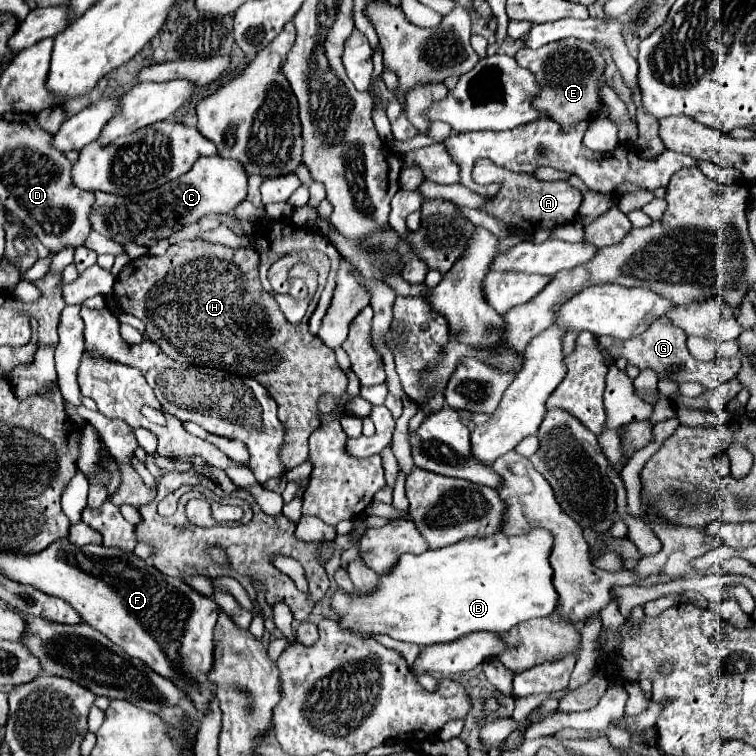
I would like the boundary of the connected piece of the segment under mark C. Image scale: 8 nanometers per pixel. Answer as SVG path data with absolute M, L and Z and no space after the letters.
M209 156L199 158L187 174L173 182L167 182L157 190L133 198L123 198L105 192L95 192L95 196L97 200L91 212L93 230L119 244L135 242L139 246L149 246L149 242L169 238L185 224L195 224L203 216L231 214L235 206L239 206L247 196L247 174L235 160Z

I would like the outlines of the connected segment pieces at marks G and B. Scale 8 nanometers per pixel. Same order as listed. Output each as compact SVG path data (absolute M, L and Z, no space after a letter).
M657 318L657 322L653 322L653 326L649 326L649 330L645 330L645 334L641 334L639 338L633 338L629 342L617 342L613 338L597 338L597 342L611 352L613 358L627 358L629 364L635 364L639 370L645 368L653 368L657 372L659 378L669 378L677 384L681 382L699 382L705 388L717 388L723 382L729 382L733 378L737 378L739 370L741 370L741 358L717 358L711 362L701 362L695 360L687 346L685 346L685 332L677 326L673 326L667 318Z
M531 530L525 536L507 536L507 534L491 534L487 538L465 538L453 546L445 546L445 548L437 548L437 550L427 550L423 554L403 554L397 564L393 566L393 570L389 570L387 574L379 576L379 584L373 592L369 594L347 594L343 590L337 590L331 598L331 610L337 614L337 624L353 634L359 634L363 638L373 638L375 634L387 634L393 640L401 640L401 642L411 642L417 646L429 646L429 644L445 644L445 642L453 642L459 640L471 632L503 632L503 630L511 630L513 626L531 620L531 618L541 618L541 616L549 616L555 608L557 602L557 592L553 588L553 570L549 564L549 552L553 546L553 536L547 530Z

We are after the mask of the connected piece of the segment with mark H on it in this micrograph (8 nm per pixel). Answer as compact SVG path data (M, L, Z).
M185 240L169 246L163 256L141 256L131 260L115 280L113 294L119 298L121 310L141 318L147 326L147 336L165 350L165 354L183 364L229 370L231 374L251 376L261 382L279 406L279 418L285 428L285 442L281 446L281 464L285 472L307 460L307 438L319 426L317 400L321 394L343 396L347 390L347 376L341 374L335 362L335 352L309 334L307 322L293 326L285 320L275 298L261 288L259 282L259 254L251 248L227 248L205 240Z

